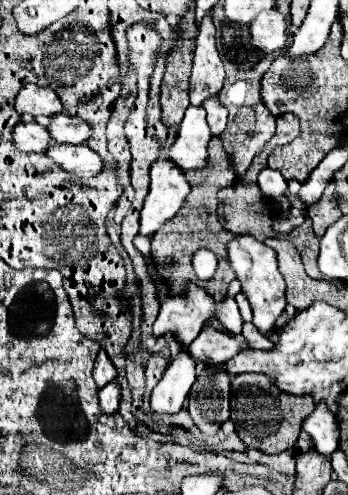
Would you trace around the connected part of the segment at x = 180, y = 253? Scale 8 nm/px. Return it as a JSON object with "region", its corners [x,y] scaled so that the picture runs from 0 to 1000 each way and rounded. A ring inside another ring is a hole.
{"region":[[[609,279],[603,291],[598,291],[598,335],[580,339],[580,343],[529,343],[529,356],[534,364],[546,368],[552,376],[552,388],[534,396],[534,408],[529,416],[517,420],[517,428],[500,436],[500,444],[483,444],[443,477],[437,477],[437,537],[443,537],[443,549],[483,574],[489,590],[500,594],[523,594],[534,586],[534,578],[552,570],[552,513],[575,501],[592,501],[592,505],[609,505],[626,521],[626,545],[615,554],[615,562],[603,562],[592,574],[592,586],[609,590],[609,598],[621,606],[638,606],[649,598],[649,586],[655,586],[655,574],[678,562],[667,541],[655,537],[655,525],[649,525],[649,489],[667,485],[667,469],[655,473],[649,461],[638,461],[632,453],[632,440],[626,440],[626,384],[644,376],[644,360],[649,364],[678,364],[672,360],[672,347],[661,347],[661,319],[655,311],[644,307],[638,299],[638,287],[632,279]]]}

